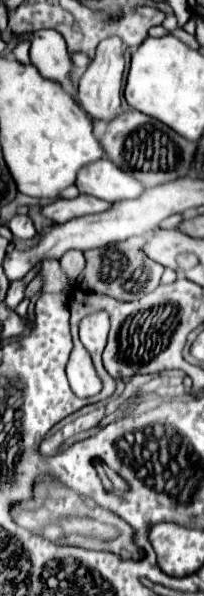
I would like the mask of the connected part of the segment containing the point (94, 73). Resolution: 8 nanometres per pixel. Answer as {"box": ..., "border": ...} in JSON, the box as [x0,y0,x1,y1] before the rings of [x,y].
{"box":[79,37,125,121],"border":[[[107,37],[97,45],[95,57],[91,59],[89,67],[85,69],[79,81],[79,101],[81,107],[95,119],[111,121],[117,117],[117,109],[121,105],[121,79],[123,79],[125,59],[123,59],[123,41],[119,37]]]}

